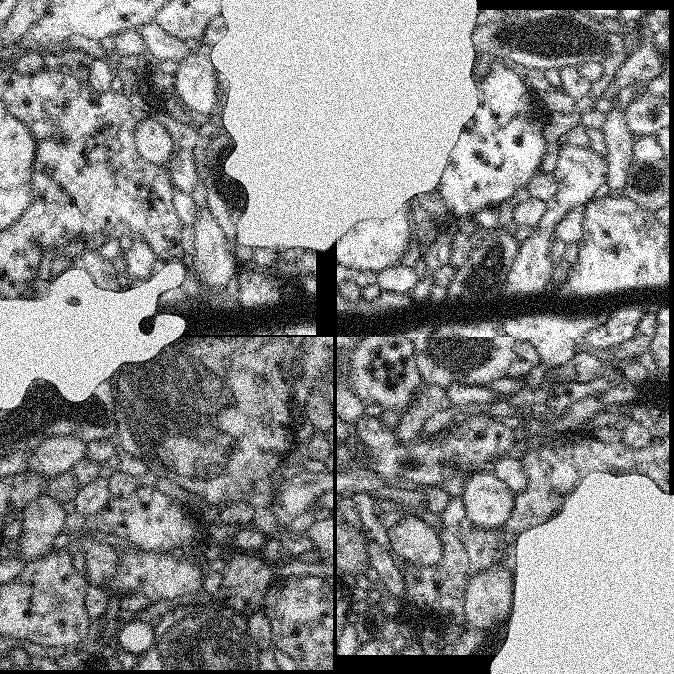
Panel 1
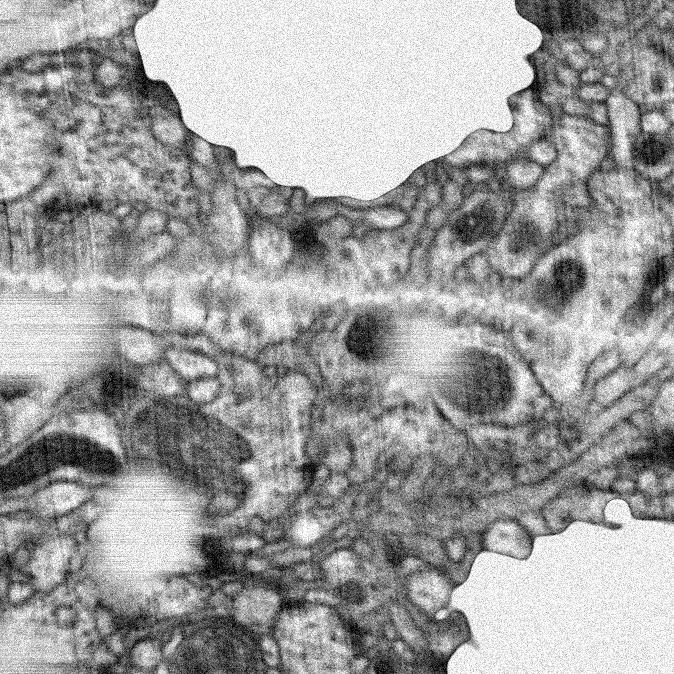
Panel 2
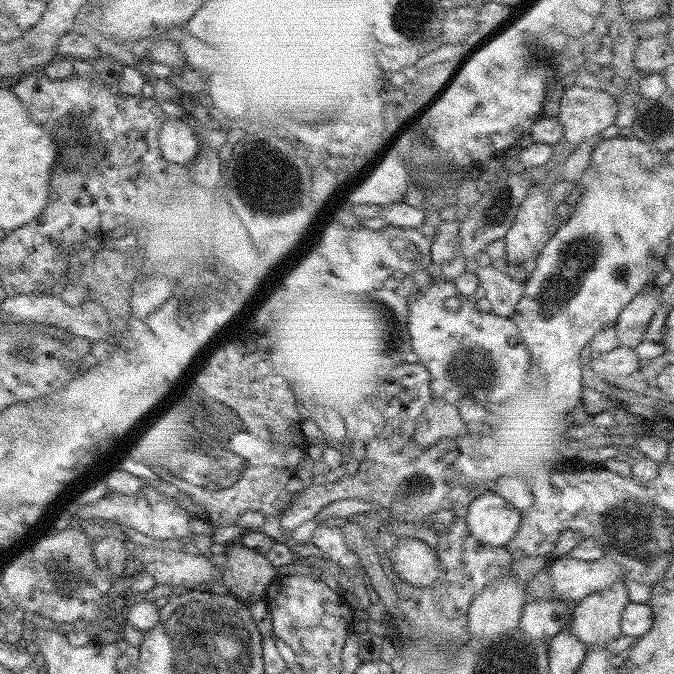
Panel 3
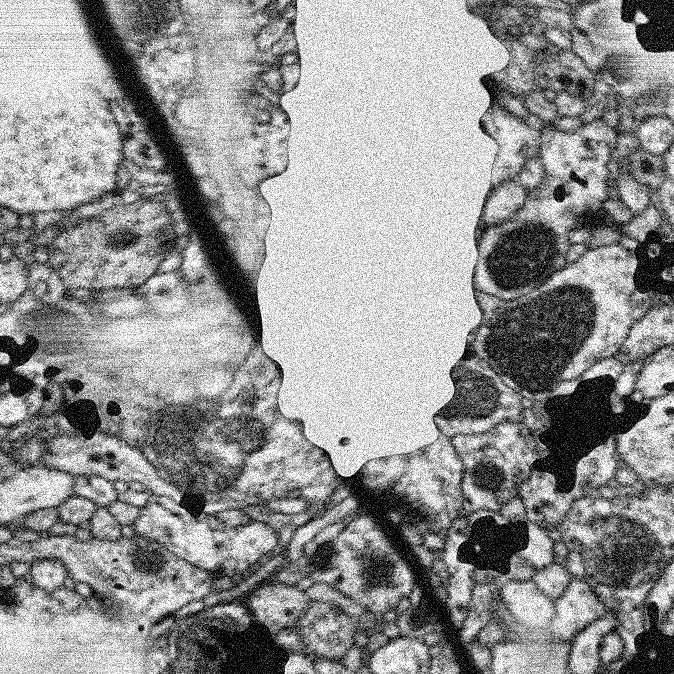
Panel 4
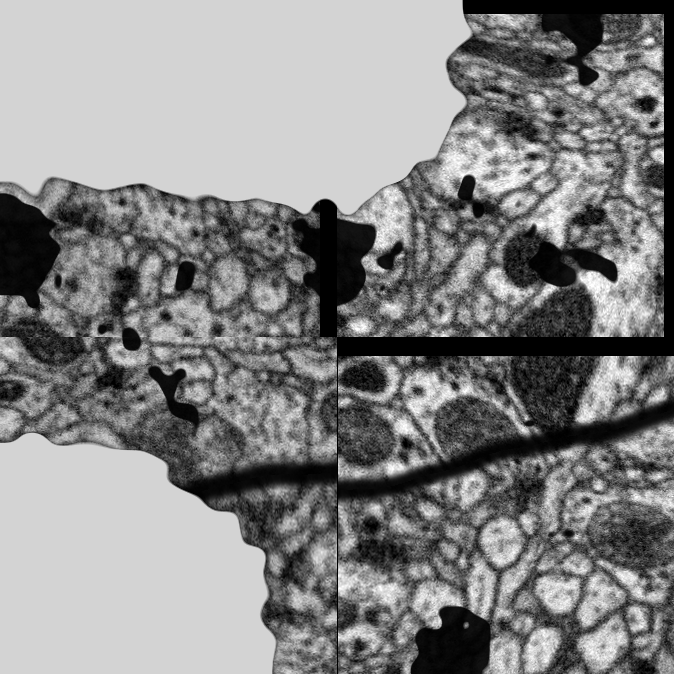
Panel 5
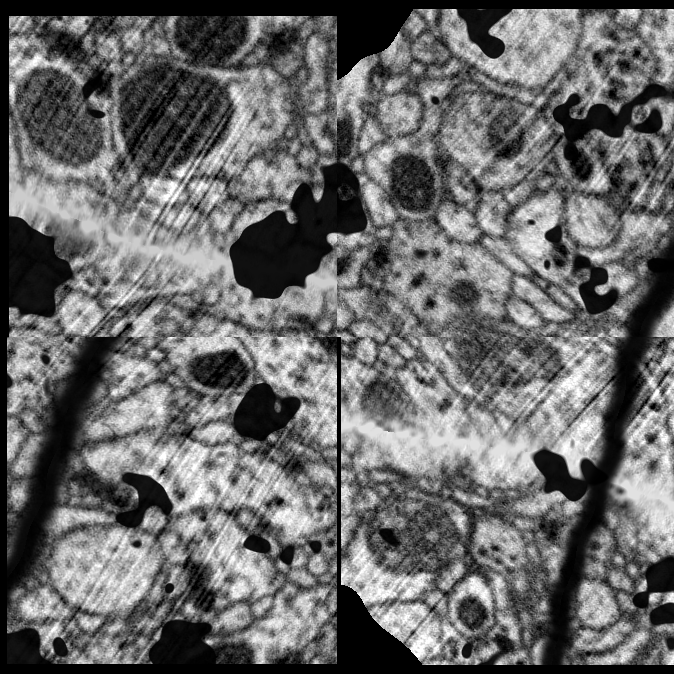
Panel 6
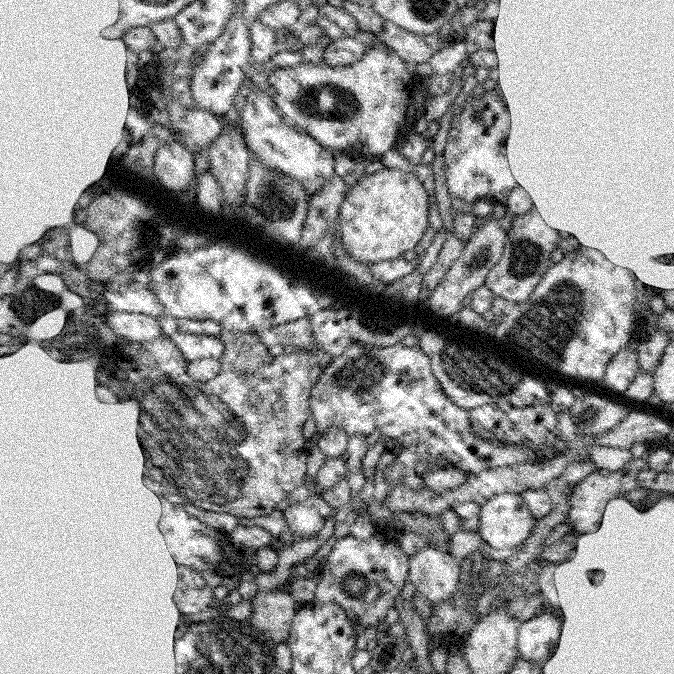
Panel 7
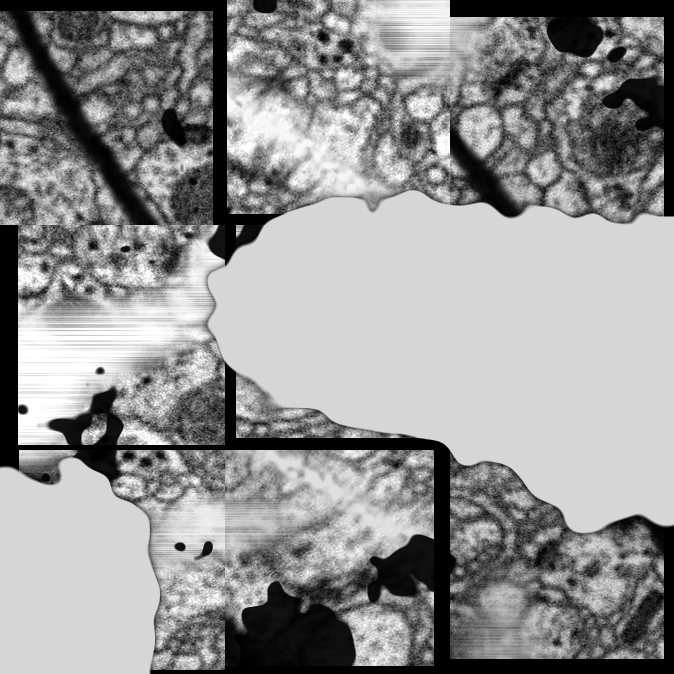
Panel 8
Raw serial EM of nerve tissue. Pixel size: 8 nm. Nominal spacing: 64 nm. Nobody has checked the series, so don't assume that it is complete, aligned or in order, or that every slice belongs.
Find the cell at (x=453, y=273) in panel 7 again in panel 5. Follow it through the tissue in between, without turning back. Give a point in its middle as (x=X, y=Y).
(x=466, y=274)

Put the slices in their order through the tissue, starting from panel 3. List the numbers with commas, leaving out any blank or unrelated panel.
3, 1, 2, 7, 5, 8, 4, 6

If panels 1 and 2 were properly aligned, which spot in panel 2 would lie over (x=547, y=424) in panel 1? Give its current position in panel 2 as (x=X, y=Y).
(x=560, y=471)

